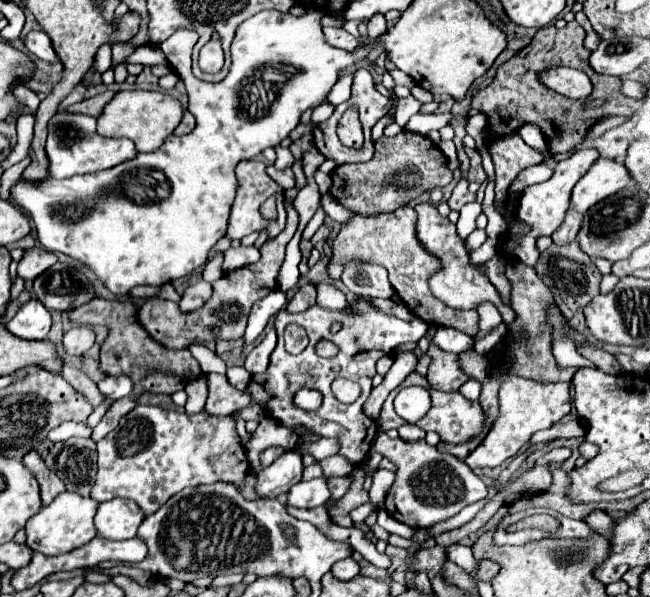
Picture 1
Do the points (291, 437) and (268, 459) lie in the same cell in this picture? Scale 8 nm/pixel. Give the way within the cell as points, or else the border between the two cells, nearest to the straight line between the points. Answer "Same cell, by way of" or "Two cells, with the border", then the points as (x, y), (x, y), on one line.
Two cells, with the border (262, 469), (262, 467), (260, 467), (260, 455), (267, 448), (278, 446), (286, 449)

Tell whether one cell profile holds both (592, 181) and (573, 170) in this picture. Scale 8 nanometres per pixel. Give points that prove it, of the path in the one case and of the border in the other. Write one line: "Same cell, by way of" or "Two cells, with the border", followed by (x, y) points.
Two cells, with the border (570, 209), (571, 194), (575, 184), (580, 182), (580, 179), (599, 158)

